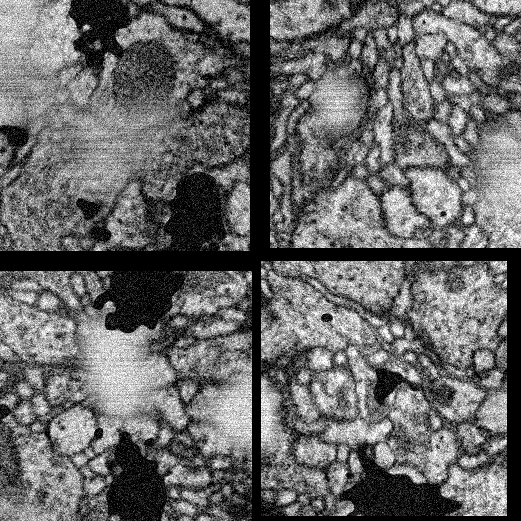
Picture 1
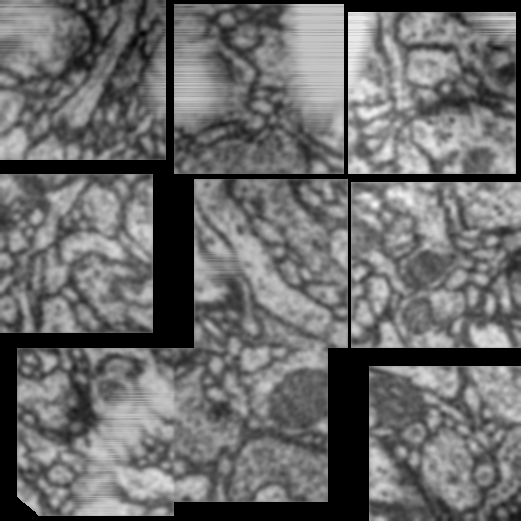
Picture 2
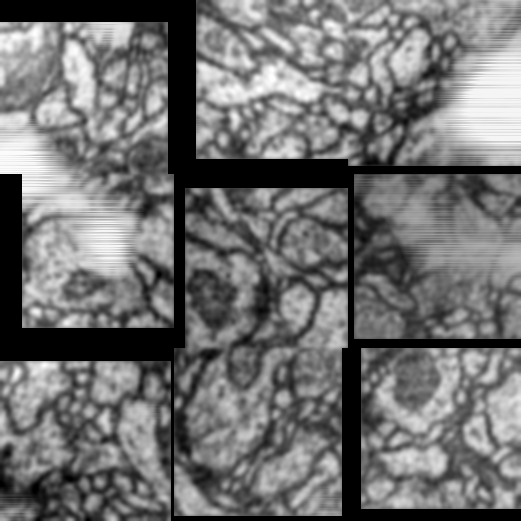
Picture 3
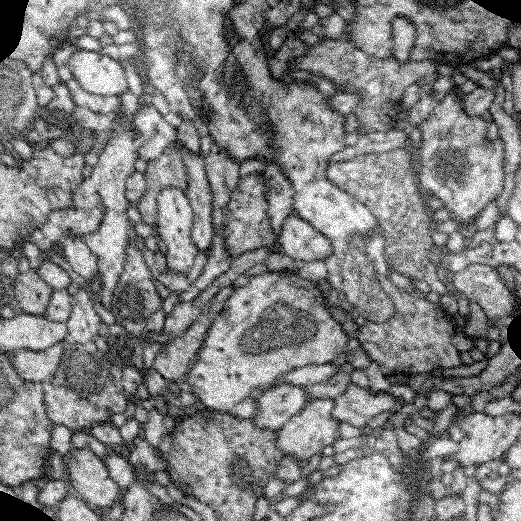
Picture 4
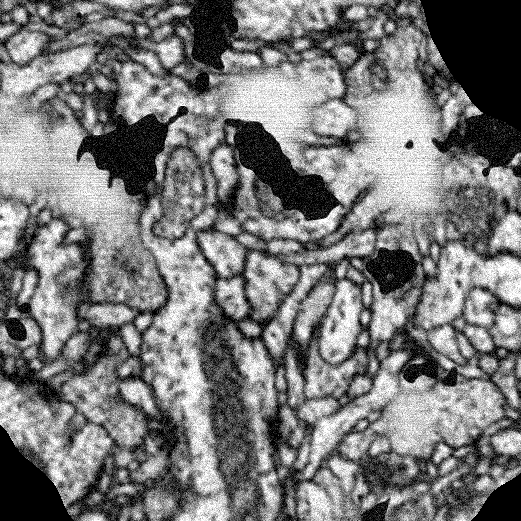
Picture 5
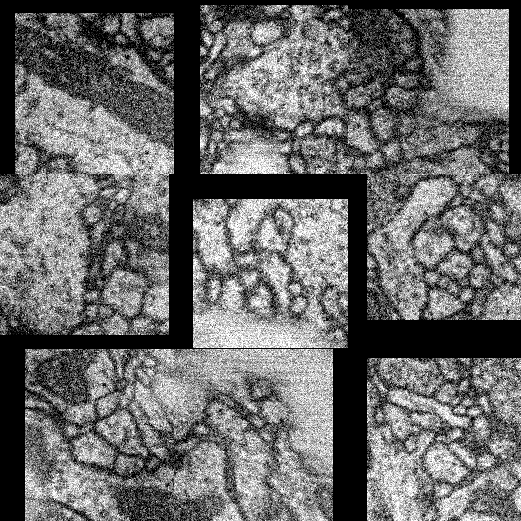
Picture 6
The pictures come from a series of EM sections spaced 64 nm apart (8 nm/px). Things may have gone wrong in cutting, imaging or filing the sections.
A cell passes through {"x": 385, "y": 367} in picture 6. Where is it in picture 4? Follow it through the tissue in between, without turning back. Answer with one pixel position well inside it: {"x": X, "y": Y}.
{"x": 478, "y": 282}

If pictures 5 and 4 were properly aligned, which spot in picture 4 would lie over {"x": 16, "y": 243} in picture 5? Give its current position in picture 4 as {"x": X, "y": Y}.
{"x": 511, "y": 175}

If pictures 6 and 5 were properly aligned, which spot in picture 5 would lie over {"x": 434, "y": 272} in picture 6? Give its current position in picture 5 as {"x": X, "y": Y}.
{"x": 462, "y": 325}

